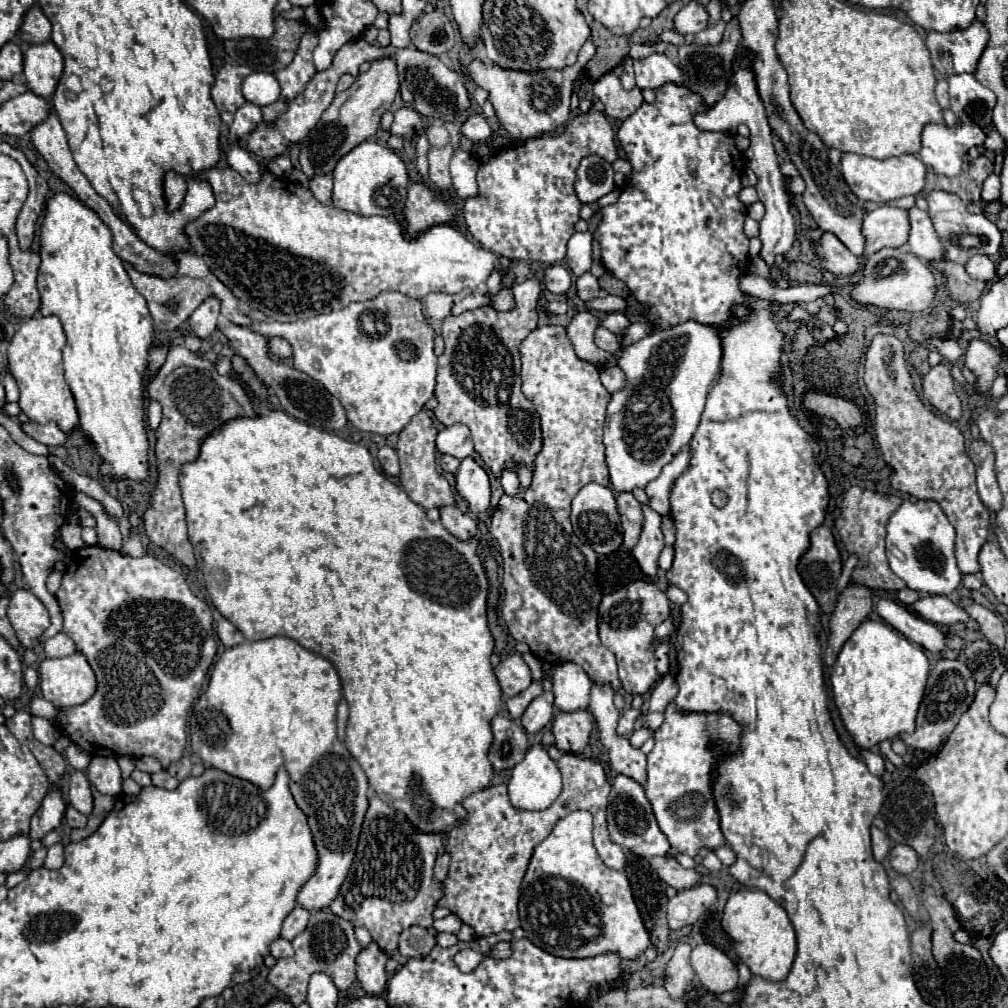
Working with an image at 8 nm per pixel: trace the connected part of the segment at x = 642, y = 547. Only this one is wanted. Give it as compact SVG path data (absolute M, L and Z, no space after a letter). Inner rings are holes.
M643 506L643 514L645 514L645 524L643 524L643 532L641 538L637 542L637 546L633 548L633 556L637 560L637 564L641 566L643 574L647 576L657 576L657 560L661 550L665 548L665 540L663 540L663 532L661 532L661 516L657 512L653 512L649 506Z

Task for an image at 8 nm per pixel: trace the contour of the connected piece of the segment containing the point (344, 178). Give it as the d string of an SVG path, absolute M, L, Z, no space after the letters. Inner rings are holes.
M367 140L345 154L333 168L331 204L361 216L399 216L407 200L407 186L409 178L403 160L387 146Z

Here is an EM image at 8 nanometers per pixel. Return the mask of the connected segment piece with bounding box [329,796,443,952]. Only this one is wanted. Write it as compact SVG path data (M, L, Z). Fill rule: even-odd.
M371 796L365 822L359 834L359 846L353 858L351 872L347 874L337 900L329 906L331 912L349 920L353 926L365 926L385 952L393 952L397 948L397 938L401 930L409 926L429 928L433 924L433 910L437 908L437 902L443 898L443 882L437 882L433 878L433 862L441 848L443 848L441 834L421 834L405 818L405 814L401 814L399 810L393 810L377 796Z

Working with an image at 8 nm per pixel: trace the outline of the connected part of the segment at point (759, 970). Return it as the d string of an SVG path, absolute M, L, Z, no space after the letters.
M739 890L729 896L721 924L723 930L733 938L741 962L747 964L755 976L773 982L785 980L795 960L797 942L787 912L773 898L769 898L763 890Z

